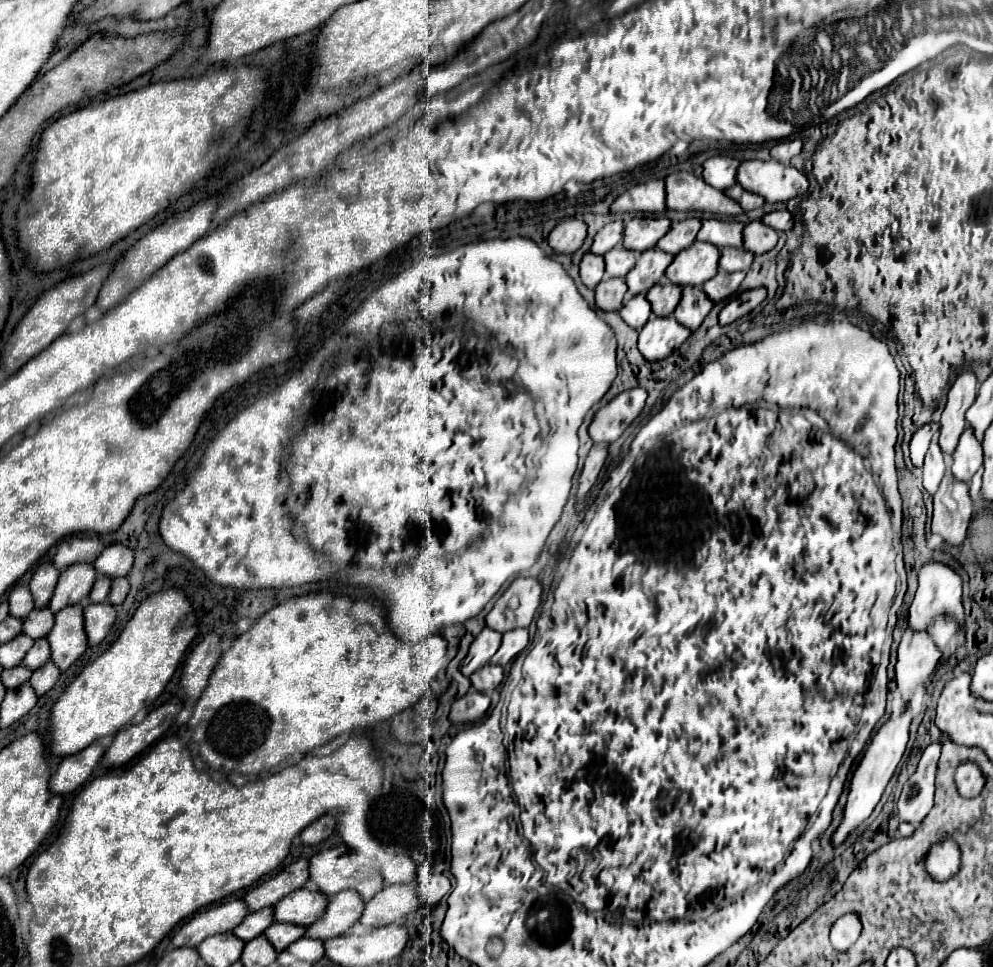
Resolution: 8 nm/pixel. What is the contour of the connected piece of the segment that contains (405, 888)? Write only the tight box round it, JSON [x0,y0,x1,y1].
[360,883,418,927]

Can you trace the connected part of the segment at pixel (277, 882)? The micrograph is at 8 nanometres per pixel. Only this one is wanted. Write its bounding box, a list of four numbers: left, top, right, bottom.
[244,859,308,911]

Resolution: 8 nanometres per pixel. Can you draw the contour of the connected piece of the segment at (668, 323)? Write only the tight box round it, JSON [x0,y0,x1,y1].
[638,315,690,361]

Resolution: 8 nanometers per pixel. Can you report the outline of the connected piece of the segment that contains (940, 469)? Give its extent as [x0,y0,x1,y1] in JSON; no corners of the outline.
[922,441,946,495]

